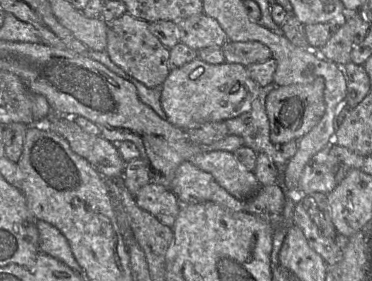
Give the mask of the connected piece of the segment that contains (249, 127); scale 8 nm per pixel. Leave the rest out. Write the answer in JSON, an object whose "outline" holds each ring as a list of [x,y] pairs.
{"outline":[[[272,84],[262,87],[259,96],[253,101],[251,109],[248,112],[245,112],[238,117],[228,119],[225,123],[228,127],[227,136],[229,134],[233,134],[242,137],[246,146],[256,153],[263,153],[267,155],[279,167],[282,175],[283,168],[287,161],[281,157],[276,149],[276,145],[270,140],[270,127],[265,108],[266,97],[275,87],[276,86]]]}

